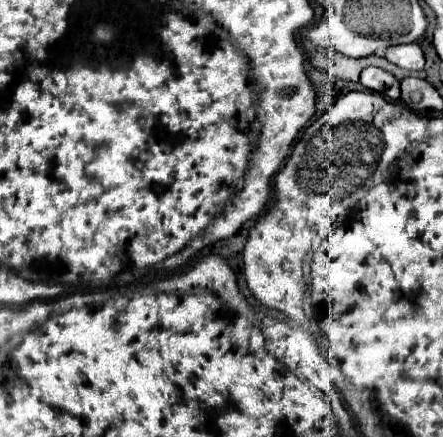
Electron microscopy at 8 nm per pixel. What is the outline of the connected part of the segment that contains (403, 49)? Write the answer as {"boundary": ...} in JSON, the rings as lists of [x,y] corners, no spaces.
{"boundary":[[[407,43],[407,45],[393,45],[387,49],[385,53],[387,61],[403,67],[403,69],[411,69],[411,71],[421,71],[425,67],[425,57],[423,51],[417,43]]]}

